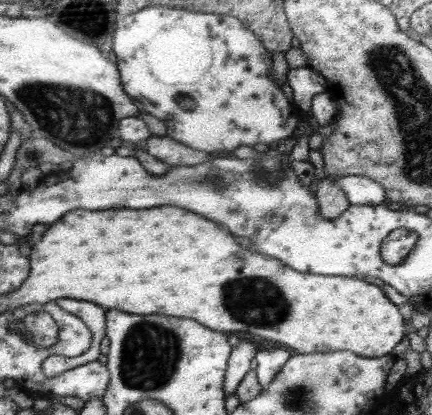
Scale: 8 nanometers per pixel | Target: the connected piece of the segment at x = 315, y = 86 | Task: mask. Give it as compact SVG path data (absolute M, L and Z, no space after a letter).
M308 66L294 68L287 74L287 83L293 90L293 104L302 112L311 110L312 97L327 90L327 80Z

